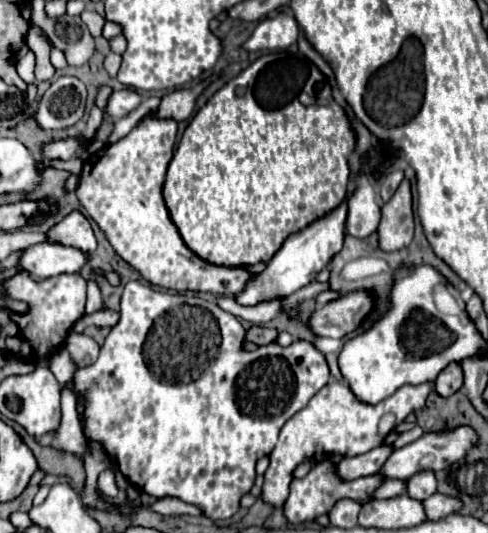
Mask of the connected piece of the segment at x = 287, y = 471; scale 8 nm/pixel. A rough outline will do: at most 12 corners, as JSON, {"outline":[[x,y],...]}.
{"outline":[[433,383],[403,385],[365,405],[325,385],[283,425],[261,489],[277,509],[293,471],[317,451],[379,447],[379,419],[425,407]]}

